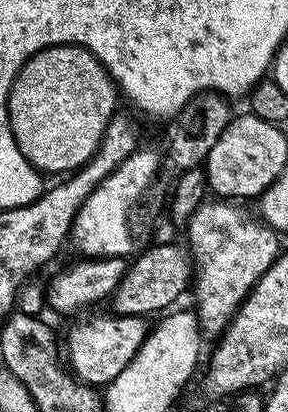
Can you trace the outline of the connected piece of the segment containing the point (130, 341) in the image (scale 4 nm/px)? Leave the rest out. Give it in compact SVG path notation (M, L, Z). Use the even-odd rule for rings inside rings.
M90 317L70 333L68 365L79 381L95 387L106 387L116 379L140 351L148 334L146 317Z

